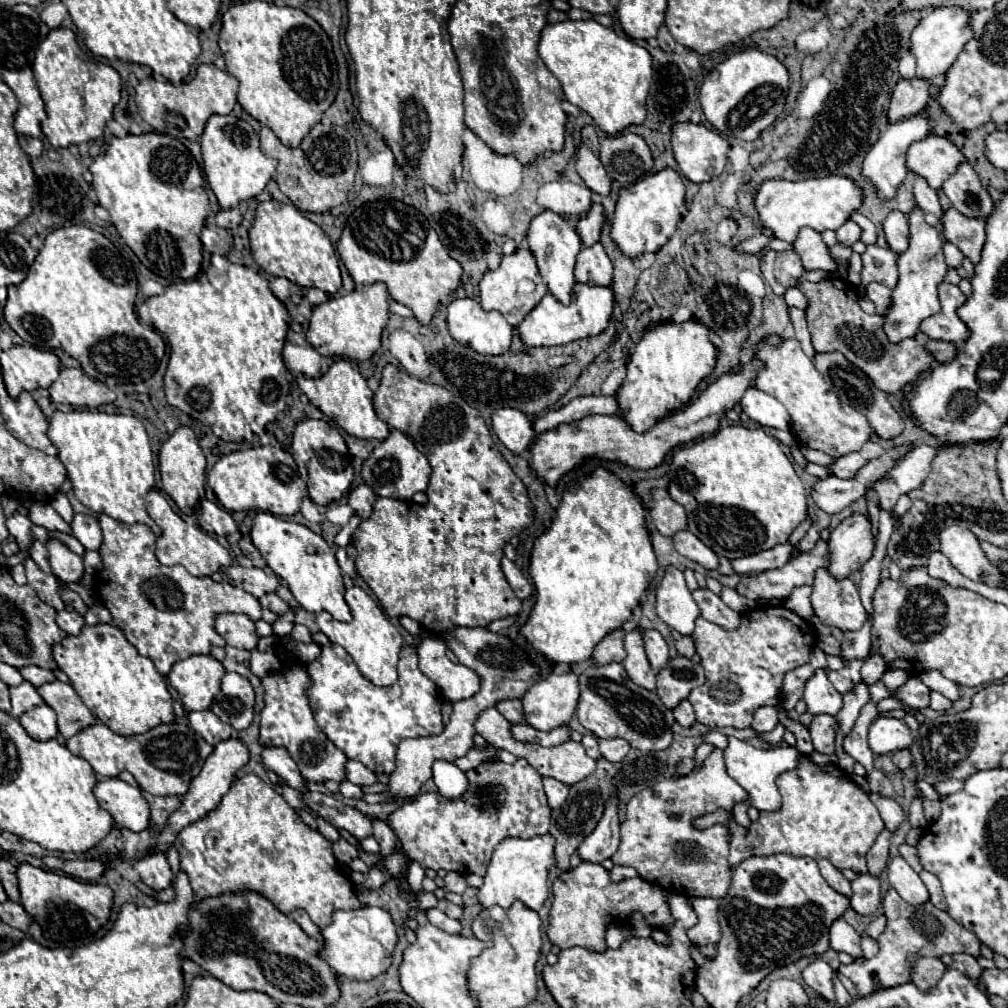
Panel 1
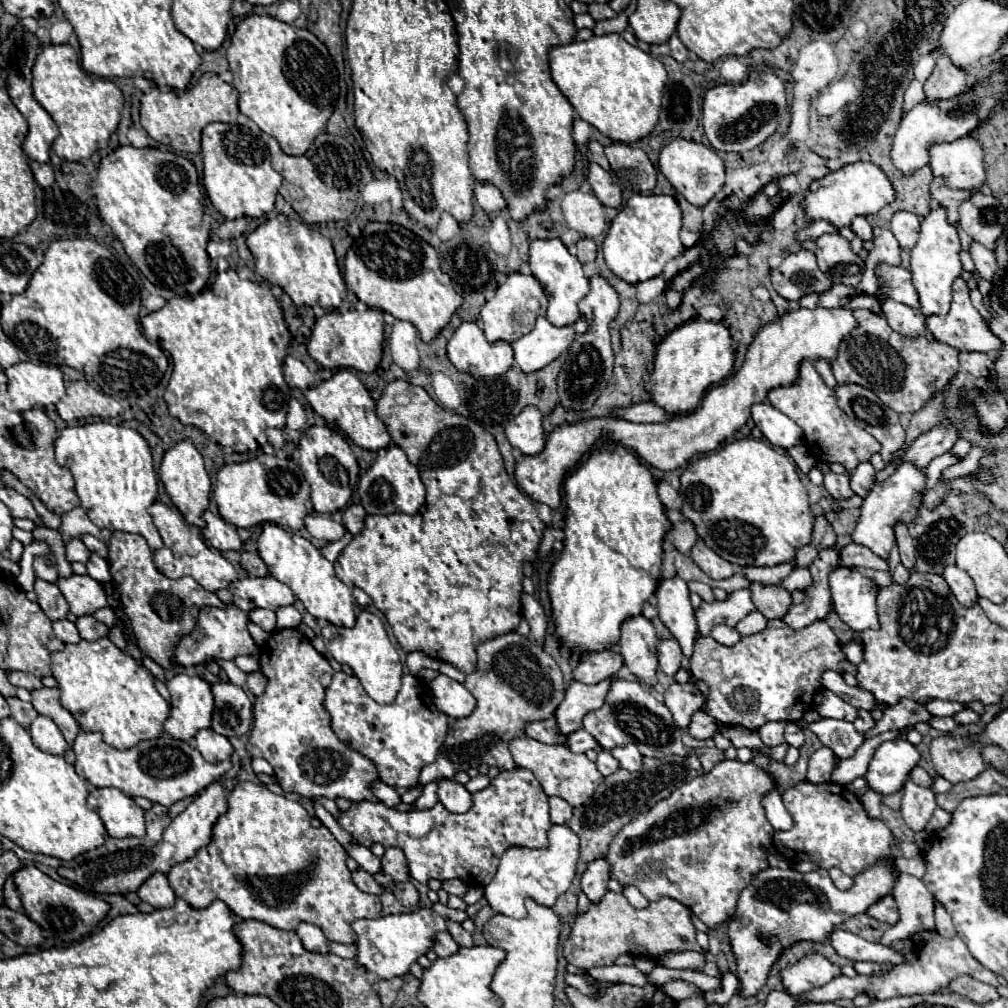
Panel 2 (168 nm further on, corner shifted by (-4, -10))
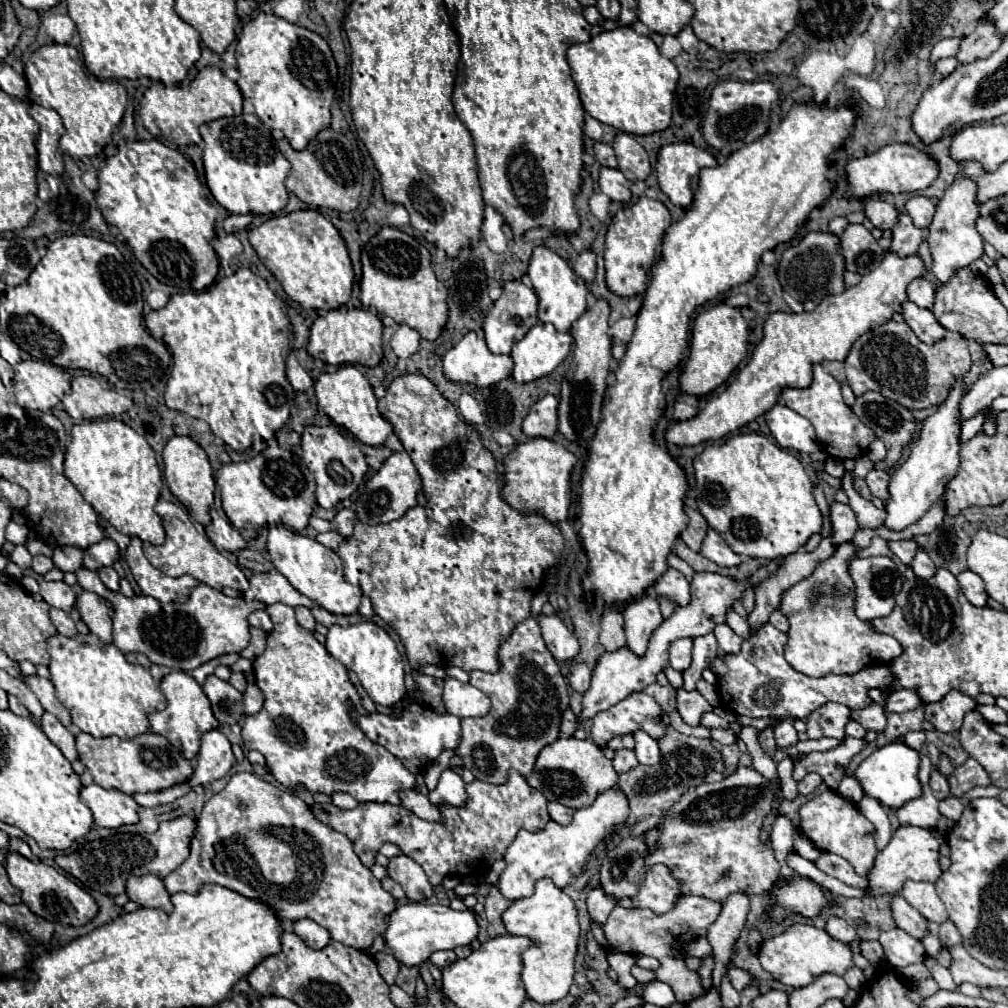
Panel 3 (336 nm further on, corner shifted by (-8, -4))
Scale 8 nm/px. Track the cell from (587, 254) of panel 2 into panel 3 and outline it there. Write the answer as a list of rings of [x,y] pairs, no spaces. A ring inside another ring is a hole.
[[[584,249],[572,263],[572,269],[576,269],[578,277],[584,277],[584,281],[592,281],[596,275],[596,255],[592,249]]]

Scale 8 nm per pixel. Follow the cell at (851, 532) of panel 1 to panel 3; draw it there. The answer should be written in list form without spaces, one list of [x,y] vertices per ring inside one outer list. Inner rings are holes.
[[[962,379],[956,381],[952,387],[952,393],[944,401],[944,405],[924,421],[924,427],[920,431],[920,437],[912,441],[910,457],[892,473],[888,483],[888,501],[884,501],[886,509],[886,521],[884,527],[890,531],[902,531],[908,525],[916,523],[924,517],[924,513],[932,507],[932,503],[938,501],[938,497],[944,493],[948,481],[956,475],[958,469],[958,435],[960,435],[960,421],[958,421],[958,403],[964,395],[964,383]]]

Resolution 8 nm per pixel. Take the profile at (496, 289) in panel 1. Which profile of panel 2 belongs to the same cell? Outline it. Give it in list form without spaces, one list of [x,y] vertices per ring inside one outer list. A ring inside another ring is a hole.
[[[510,273],[506,283],[500,289],[496,289],[496,295],[490,301],[486,301],[486,305],[480,311],[482,331],[488,339],[488,343],[496,343],[496,341],[514,343],[522,335],[530,333],[536,317],[546,313],[546,305],[548,305],[548,297],[546,297],[542,285],[532,275]]]

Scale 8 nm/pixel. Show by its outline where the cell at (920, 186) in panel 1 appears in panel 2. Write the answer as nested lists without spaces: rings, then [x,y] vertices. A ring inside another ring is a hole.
[[[936,177],[930,185],[930,193],[940,205],[944,205],[948,209],[948,221],[956,223],[958,221],[958,205],[964,199],[972,197],[976,193],[976,189],[966,189],[966,191],[964,189],[950,189],[950,187],[946,187],[944,179]]]

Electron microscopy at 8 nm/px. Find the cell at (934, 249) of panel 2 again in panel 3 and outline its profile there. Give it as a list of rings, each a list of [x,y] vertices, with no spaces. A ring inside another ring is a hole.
[[[962,177],[946,189],[944,197],[936,205],[936,215],[928,227],[926,241],[932,255],[932,273],[938,285],[946,285],[958,269],[970,265],[982,255],[982,237],[974,227],[976,217],[978,217],[976,185],[970,179]]]

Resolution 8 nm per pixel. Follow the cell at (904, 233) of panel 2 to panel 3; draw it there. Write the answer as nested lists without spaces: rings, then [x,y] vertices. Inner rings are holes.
[[[914,195],[912,199],[906,201],[904,205],[906,213],[912,217],[912,223],[918,227],[918,229],[926,229],[934,217],[934,211],[936,211],[936,205],[934,201],[930,201],[928,197],[922,197],[922,195]]]

